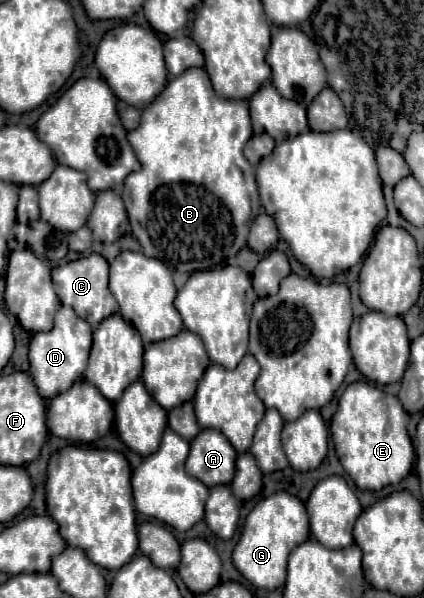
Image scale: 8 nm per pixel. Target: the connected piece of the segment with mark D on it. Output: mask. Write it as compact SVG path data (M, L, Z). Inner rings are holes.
M61 306L55 314L55 326L49 332L35 332L29 346L29 376L33 378L39 394L47 400L67 390L75 378L83 378L87 368L87 354L91 350L91 326L79 318L71 306Z

